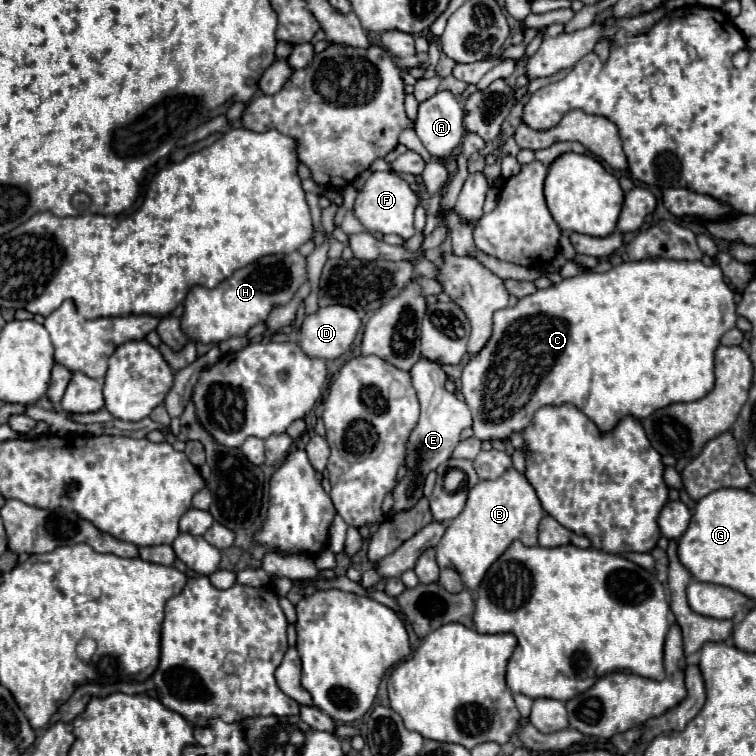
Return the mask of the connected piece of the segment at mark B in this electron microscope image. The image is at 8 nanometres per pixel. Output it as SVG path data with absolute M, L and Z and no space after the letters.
M512 466L496 480L480 480L468 492L464 510L448 524L436 546L436 562L440 568L448 566L458 570L464 584L470 590L476 590L492 562L496 562L514 540L520 540L526 546L538 544L538 522L542 516L544 508L532 484Z

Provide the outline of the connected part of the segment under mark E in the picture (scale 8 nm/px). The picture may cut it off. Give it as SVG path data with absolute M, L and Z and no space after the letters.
M422 358L422 360L418 360L414 364L410 374L412 374L412 384L414 384L414 388L418 392L422 414L420 414L418 426L412 430L412 436L410 436L408 448L406 448L406 468L408 468L408 474L394 488L394 506L392 506L390 514L388 514L388 518L414 508L414 504L424 496L422 488L424 488L424 480L426 480L428 472L436 470L438 466L442 466L452 456L454 448L460 442L460 432L464 428L472 426L472 412L470 412L470 408L464 402L460 402L454 394L446 392L444 382L446 382L448 376L444 374L440 364L432 364L430 360Z

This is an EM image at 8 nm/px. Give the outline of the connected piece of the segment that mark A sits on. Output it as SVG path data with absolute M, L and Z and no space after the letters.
M438 92L418 106L414 130L434 158L446 158L462 142L464 114L460 100L450 92Z

